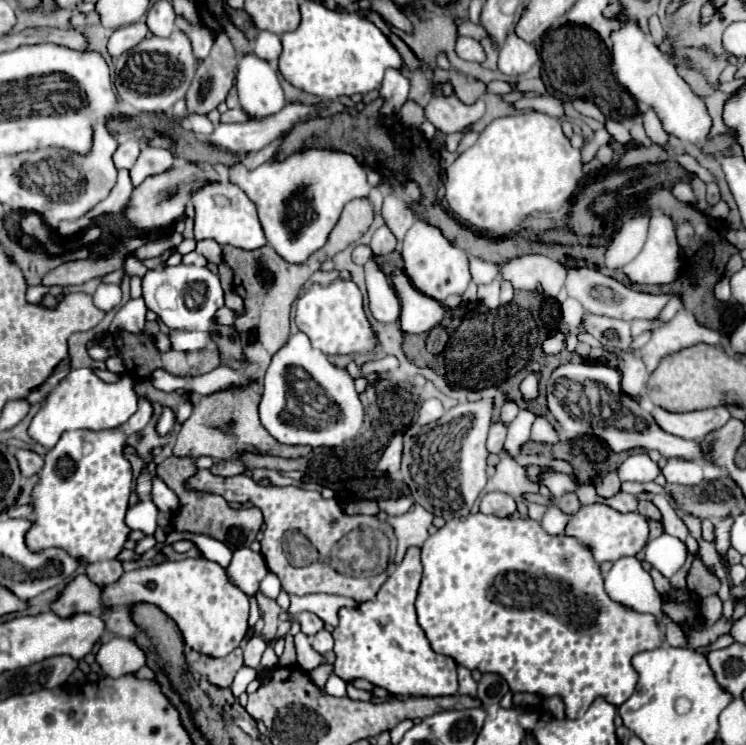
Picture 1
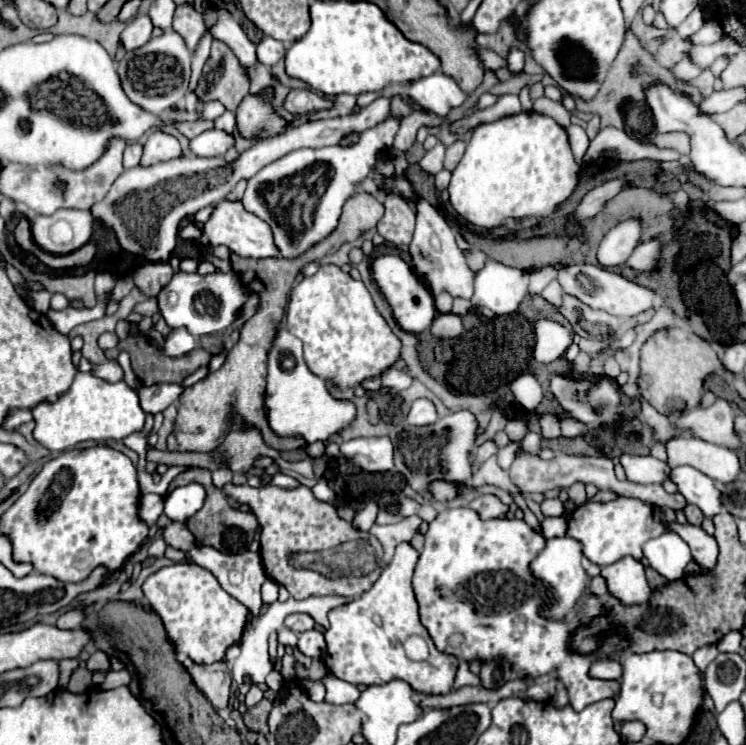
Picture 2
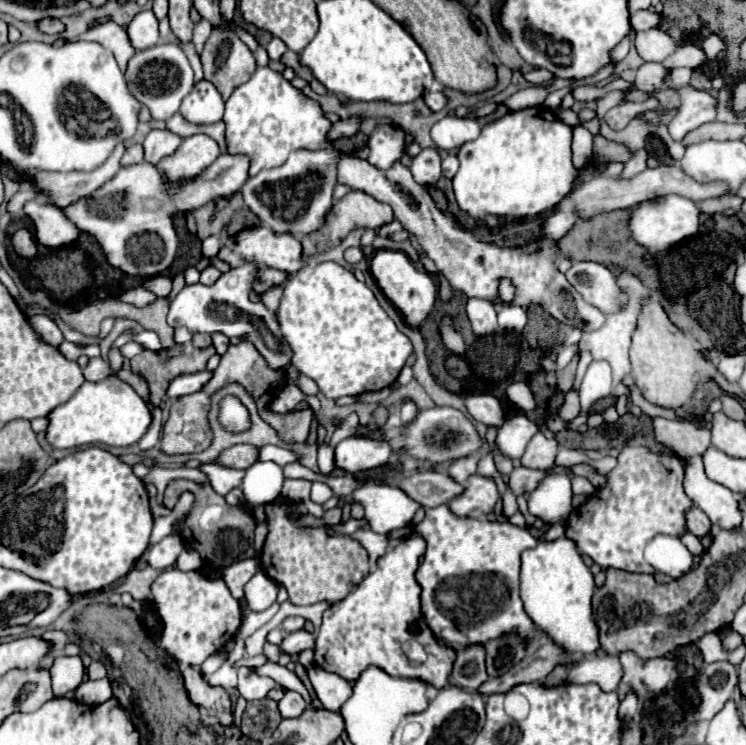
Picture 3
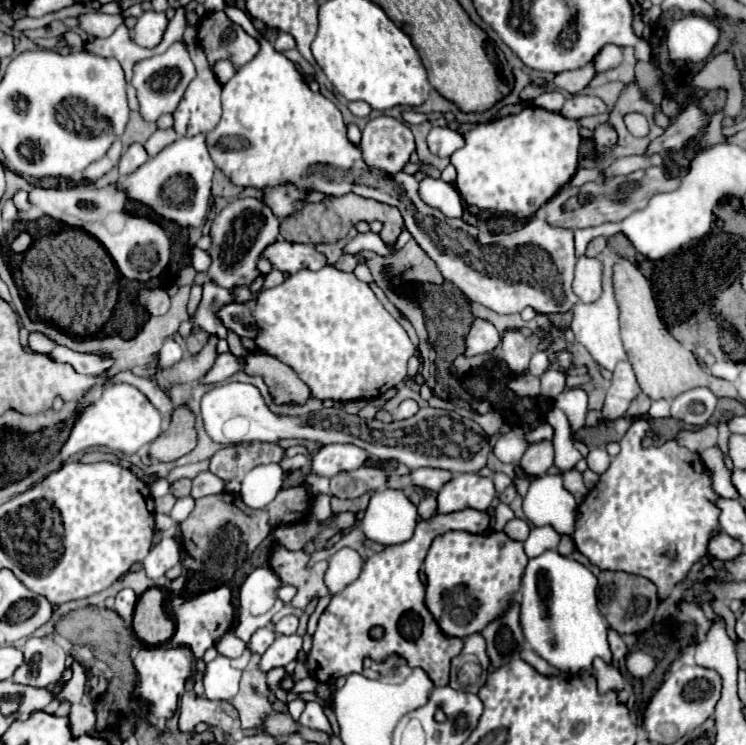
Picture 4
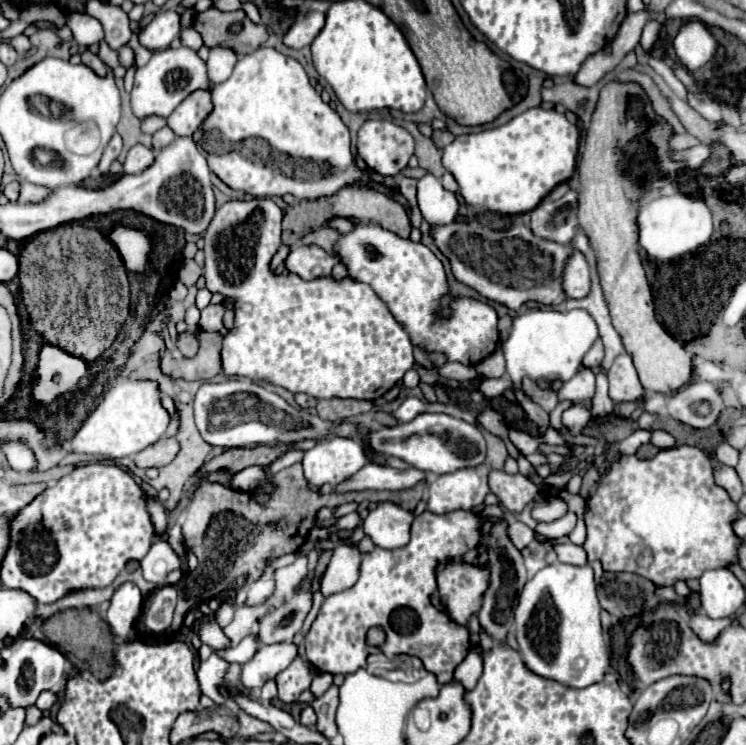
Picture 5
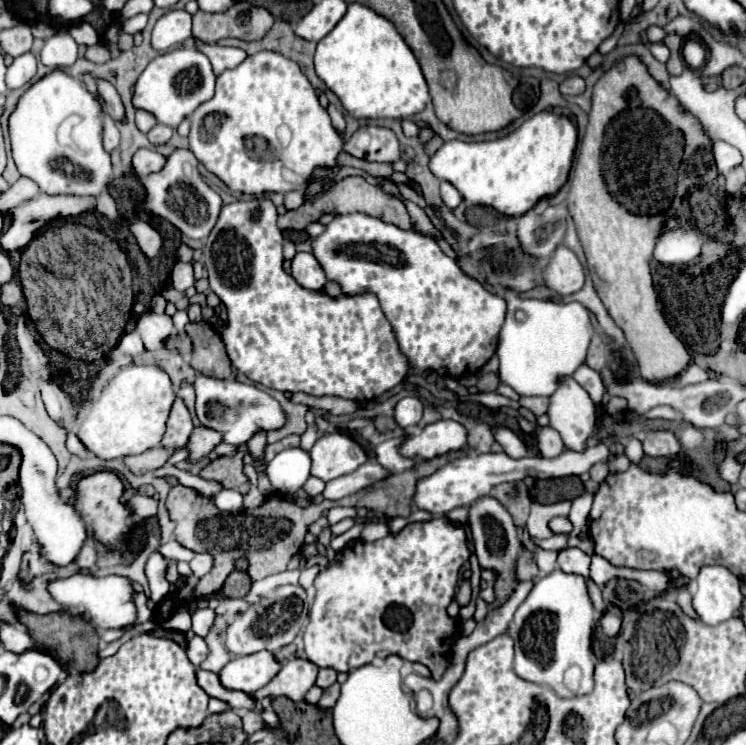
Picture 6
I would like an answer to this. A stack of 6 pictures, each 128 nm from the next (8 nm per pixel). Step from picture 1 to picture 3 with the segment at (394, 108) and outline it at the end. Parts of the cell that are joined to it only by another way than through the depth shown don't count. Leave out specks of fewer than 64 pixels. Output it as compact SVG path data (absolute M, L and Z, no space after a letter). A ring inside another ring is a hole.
M350 118L350 120L340 120L332 126L332 132L328 132L330 140L336 140L340 136L354 136L360 128L360 120L358 118ZM220 154L216 162L206 168L192 184L180 184L180 188L164 188L160 172L154 164L136 164L132 168L120 168L112 180L64 208L64 216L80 230L98 240L110 266L138 278L152 278L162 274L174 260L178 250L178 238L172 228L172 216L176 212L190 212L210 200L234 194L248 178L246 156Z

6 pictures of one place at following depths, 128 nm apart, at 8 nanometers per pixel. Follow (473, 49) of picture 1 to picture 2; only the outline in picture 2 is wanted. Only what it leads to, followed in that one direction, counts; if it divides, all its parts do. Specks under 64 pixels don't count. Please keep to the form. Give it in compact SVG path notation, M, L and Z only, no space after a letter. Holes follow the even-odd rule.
M478 48L478 52L480 52L480 60L482 60L482 64L484 64L486 68L490 68L490 70L508 68L508 62L506 62L504 58L500 58L496 52L492 52L492 50L482 50L482 48Z

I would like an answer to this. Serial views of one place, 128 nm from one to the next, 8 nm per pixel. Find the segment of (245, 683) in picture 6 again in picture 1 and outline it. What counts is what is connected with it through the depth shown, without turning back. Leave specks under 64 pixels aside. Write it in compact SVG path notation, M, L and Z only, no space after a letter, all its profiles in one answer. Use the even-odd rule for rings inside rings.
M320 630L312 636L312 648L320 654L326 654L332 650L332 634L328 630Z

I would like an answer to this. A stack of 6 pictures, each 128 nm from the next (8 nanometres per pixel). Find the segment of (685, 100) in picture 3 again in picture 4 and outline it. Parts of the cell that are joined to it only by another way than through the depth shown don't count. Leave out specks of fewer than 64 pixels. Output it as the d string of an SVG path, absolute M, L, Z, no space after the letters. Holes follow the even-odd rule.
M690 104L686 110L680 112L680 116L670 120L670 126L666 128L666 132L650 144L648 154L662 152L662 150L680 150L684 146L684 142L688 142L692 136L696 136L698 130L706 122L708 122L706 114L696 104Z

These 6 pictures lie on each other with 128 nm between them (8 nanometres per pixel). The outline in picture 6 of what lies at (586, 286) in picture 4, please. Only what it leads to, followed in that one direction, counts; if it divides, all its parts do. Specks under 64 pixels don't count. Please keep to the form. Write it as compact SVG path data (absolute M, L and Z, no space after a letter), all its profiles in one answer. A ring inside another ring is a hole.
M558 246L554 254L548 258L542 278L544 284L560 296L578 292L584 286L584 270L576 254L566 246Z

